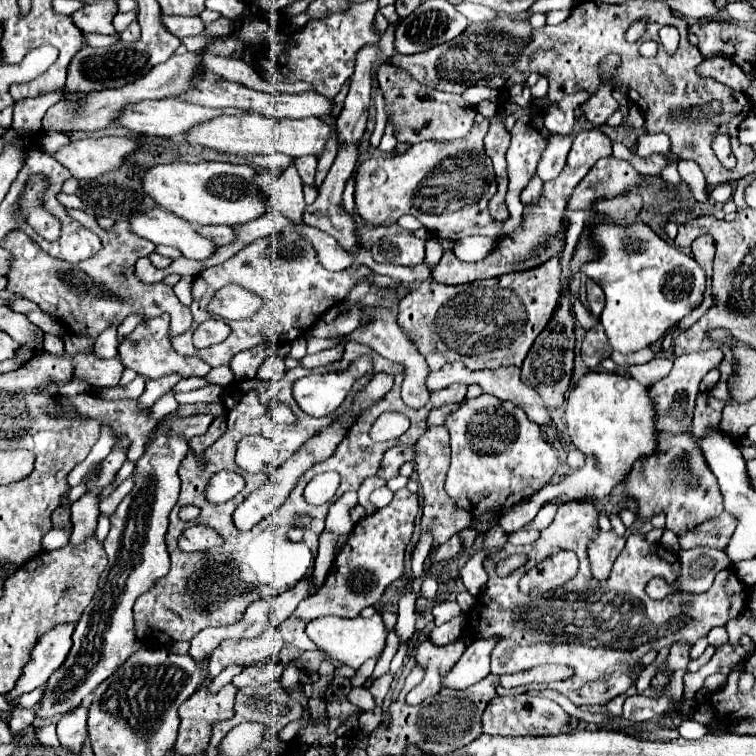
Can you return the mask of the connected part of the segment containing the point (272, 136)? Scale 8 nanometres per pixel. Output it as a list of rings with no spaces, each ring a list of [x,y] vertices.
[[[237,114],[237,116],[221,116],[211,118],[207,122],[201,122],[199,126],[193,126],[187,130],[185,140],[189,144],[197,144],[203,148],[211,148],[217,152],[227,154],[273,154],[283,152],[293,158],[299,156],[321,156],[323,146],[331,134],[331,126],[321,122],[319,118],[263,118],[259,114]]]

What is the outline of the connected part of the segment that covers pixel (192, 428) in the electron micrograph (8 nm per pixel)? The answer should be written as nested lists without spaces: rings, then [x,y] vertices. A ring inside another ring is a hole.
[[[199,414],[199,416],[185,418],[185,420],[175,420],[175,422],[173,422],[173,428],[175,428],[177,432],[181,432],[181,434],[189,440],[189,438],[193,438],[193,436],[205,434],[211,422],[213,422],[211,414]]]

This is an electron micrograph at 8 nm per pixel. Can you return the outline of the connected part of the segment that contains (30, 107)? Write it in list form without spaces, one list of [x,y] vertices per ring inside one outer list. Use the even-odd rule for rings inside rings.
[[[59,92],[51,94],[39,94],[35,98],[23,98],[15,102],[15,114],[13,114],[13,128],[17,134],[29,134],[29,132],[39,132],[41,128],[41,118],[47,112],[49,106],[59,102],[63,96]]]

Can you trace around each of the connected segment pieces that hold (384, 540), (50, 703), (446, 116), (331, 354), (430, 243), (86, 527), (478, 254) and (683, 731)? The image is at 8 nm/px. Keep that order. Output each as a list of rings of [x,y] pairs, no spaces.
[[[407,488],[395,492],[393,500],[385,506],[385,508],[379,508],[375,510],[371,516],[363,516],[351,530],[349,538],[345,540],[345,544],[341,546],[339,554],[335,556],[335,562],[327,574],[327,580],[323,584],[323,588],[311,596],[311,598],[305,598],[297,610],[277,626],[277,638],[281,638],[283,644],[287,646],[295,646],[295,648],[303,648],[303,650],[319,650],[311,638],[307,638],[305,634],[305,626],[315,620],[315,618],[321,618],[321,616],[339,616],[339,618],[355,618],[359,616],[359,612],[367,606],[375,606],[383,592],[387,590],[389,584],[393,584],[395,580],[399,580],[403,576],[403,568],[405,568],[405,550],[407,550],[407,544],[413,536],[413,528],[415,528],[415,516],[419,512],[419,500],[415,494],[411,494]]]
[[[159,434],[137,460],[135,486],[111,516],[111,530],[105,538],[109,564],[99,578],[95,598],[89,602],[77,622],[73,648],[69,650],[63,666],[59,666],[59,670],[55,670],[55,674],[51,674],[47,680],[43,698],[35,710],[37,718],[53,718],[57,714],[75,710],[85,696],[89,696],[139,648],[133,624],[133,604],[169,572],[165,532],[169,524],[169,512],[179,496],[177,470],[187,452],[189,446],[185,438]]]
[[[387,62],[379,66],[377,80],[385,98],[387,118],[395,126],[397,142],[413,146],[423,140],[455,140],[463,138],[463,134],[467,134],[475,124],[477,110],[471,104],[467,104],[459,94],[439,92],[435,88],[421,86],[411,74],[391,64],[387,66]]]
[[[339,344],[339,346],[331,348],[331,350],[323,350],[323,352],[317,352],[317,354],[313,354],[313,356],[305,356],[305,358],[301,360],[301,364],[303,364],[303,368],[329,366],[329,364],[333,364],[333,362],[337,362],[337,360],[343,358],[343,351],[344,344]]]
[[[429,238],[429,240],[427,240],[427,256],[425,256],[425,262],[431,264],[431,266],[435,266],[435,264],[441,260],[441,256],[443,256],[441,244],[439,244],[437,240]]]
[[[102,488],[94,489],[72,504],[70,511],[73,530],[69,544],[79,546],[95,533],[100,513],[97,496],[101,491]]]
[[[473,236],[473,238],[465,238],[455,242],[455,256],[459,260],[481,260],[485,254],[491,252],[491,248],[495,248],[495,238],[485,238],[485,236]]]
[[[693,718],[681,722],[677,730],[679,730],[679,734],[681,734],[683,738],[688,740],[703,738],[703,736],[709,734],[709,728],[707,728],[705,724],[699,724],[699,722],[693,720]]]

